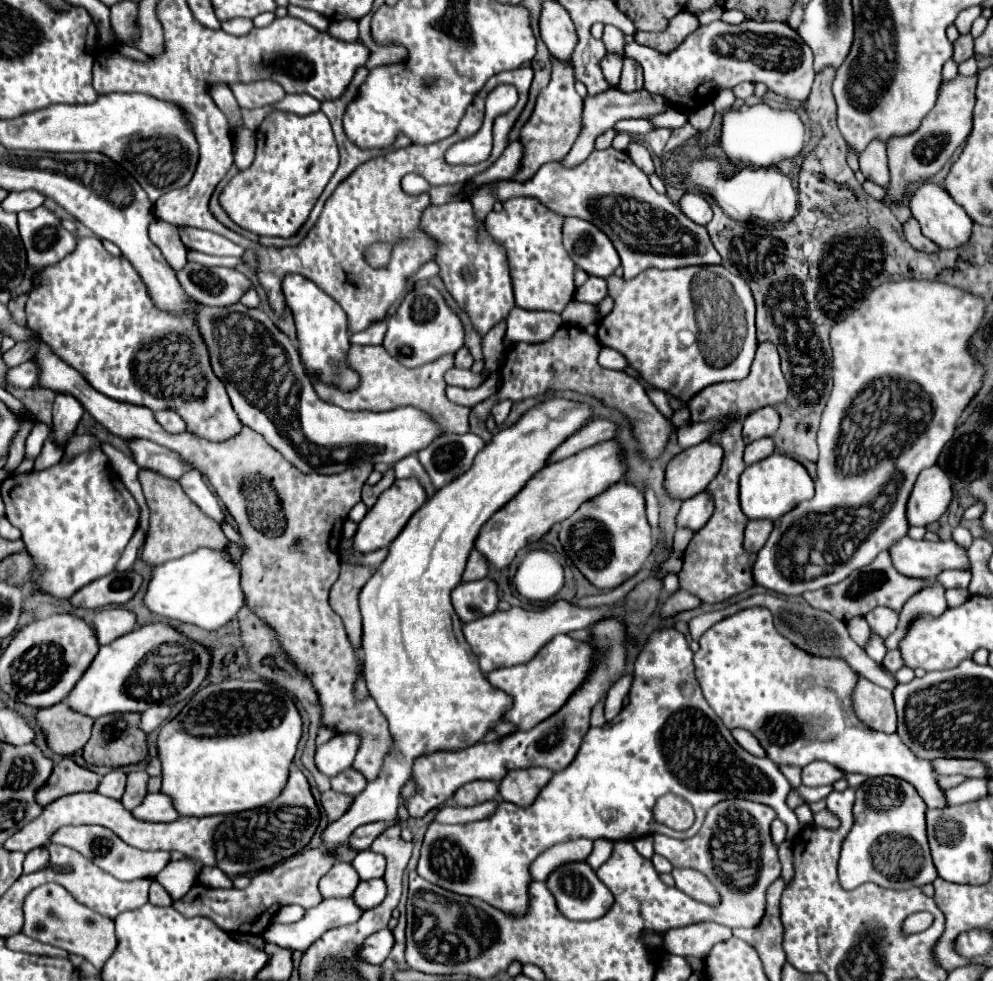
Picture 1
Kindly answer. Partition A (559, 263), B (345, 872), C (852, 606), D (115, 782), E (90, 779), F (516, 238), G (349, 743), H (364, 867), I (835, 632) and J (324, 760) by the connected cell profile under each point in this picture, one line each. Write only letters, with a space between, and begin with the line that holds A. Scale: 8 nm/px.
A F
B
C
D
E
G J
H
I

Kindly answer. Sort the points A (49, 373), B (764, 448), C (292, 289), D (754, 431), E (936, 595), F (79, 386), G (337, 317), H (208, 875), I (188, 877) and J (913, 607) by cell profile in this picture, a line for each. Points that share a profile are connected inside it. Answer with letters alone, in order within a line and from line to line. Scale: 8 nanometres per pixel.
A F
B
C G
D
E J
H
I

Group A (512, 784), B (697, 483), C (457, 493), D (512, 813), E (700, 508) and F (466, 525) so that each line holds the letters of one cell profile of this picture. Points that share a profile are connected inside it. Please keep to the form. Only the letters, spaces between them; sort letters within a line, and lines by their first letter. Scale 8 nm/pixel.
A
B
C F
D
E

